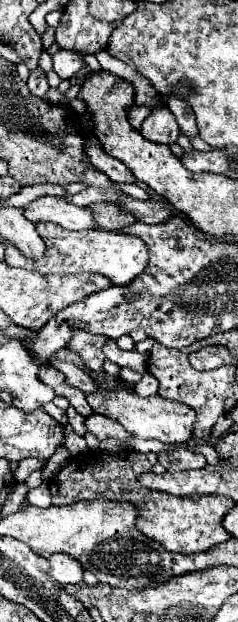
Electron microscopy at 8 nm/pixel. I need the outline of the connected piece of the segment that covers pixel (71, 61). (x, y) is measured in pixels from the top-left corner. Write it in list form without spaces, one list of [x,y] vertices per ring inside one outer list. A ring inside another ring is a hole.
[[[59,50],[53,56],[53,70],[61,78],[73,78],[73,74],[83,66],[83,54],[77,54],[73,50]]]

